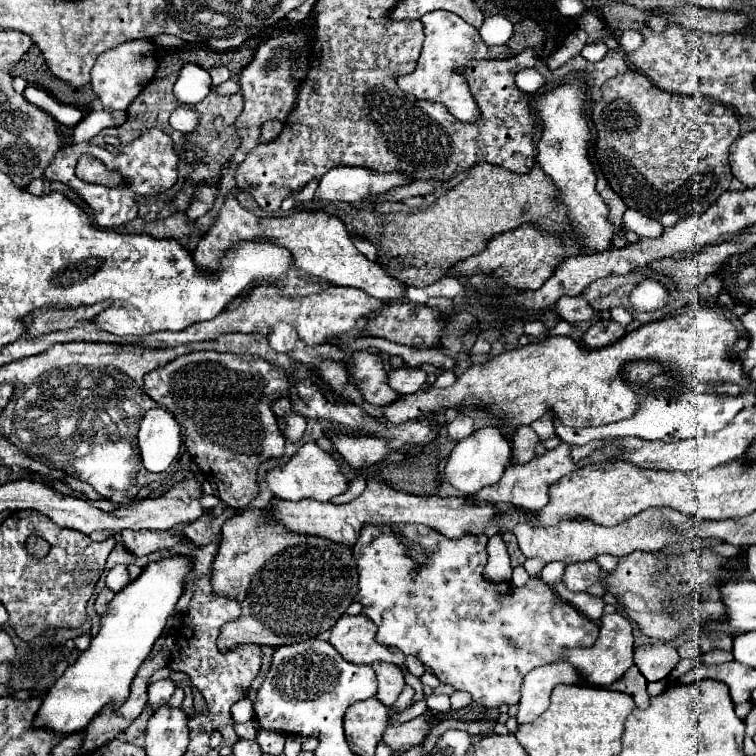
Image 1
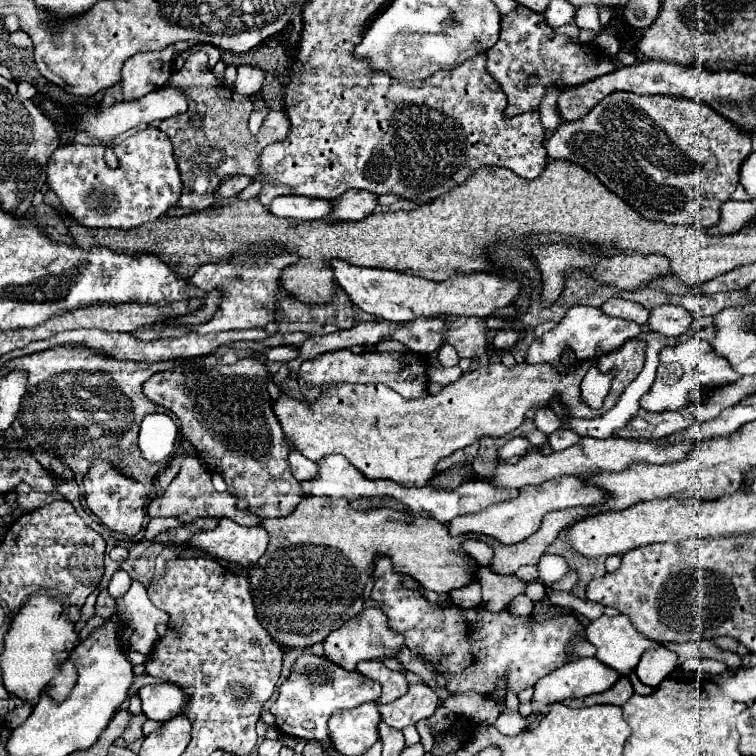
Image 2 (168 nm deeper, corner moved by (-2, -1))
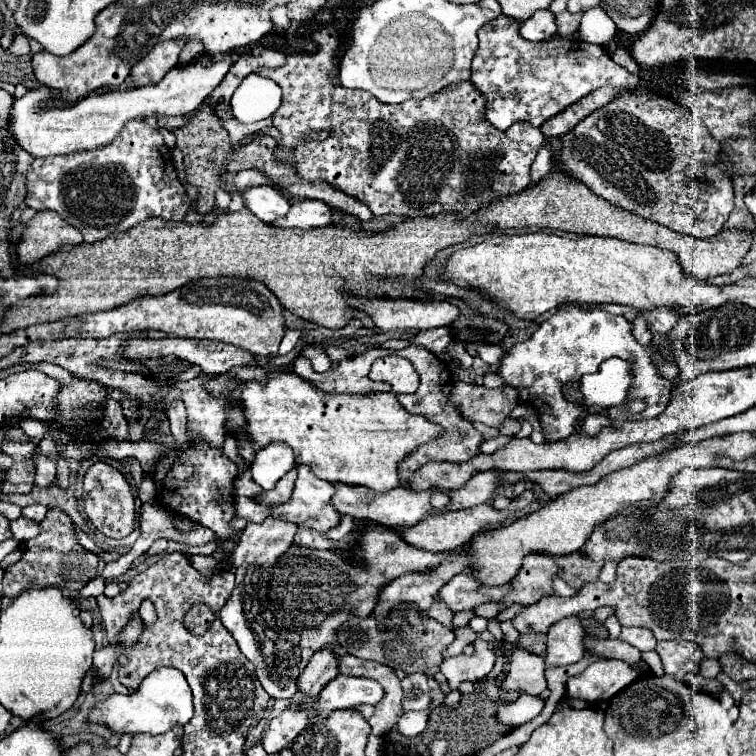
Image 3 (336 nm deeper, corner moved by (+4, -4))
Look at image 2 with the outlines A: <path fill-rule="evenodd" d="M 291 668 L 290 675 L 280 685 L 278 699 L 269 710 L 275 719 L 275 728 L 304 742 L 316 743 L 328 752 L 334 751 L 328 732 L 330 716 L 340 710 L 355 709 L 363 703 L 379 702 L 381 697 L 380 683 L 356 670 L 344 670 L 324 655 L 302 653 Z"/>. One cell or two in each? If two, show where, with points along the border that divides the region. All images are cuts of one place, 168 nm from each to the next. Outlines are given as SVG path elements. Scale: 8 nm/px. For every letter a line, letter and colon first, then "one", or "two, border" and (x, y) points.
A: one

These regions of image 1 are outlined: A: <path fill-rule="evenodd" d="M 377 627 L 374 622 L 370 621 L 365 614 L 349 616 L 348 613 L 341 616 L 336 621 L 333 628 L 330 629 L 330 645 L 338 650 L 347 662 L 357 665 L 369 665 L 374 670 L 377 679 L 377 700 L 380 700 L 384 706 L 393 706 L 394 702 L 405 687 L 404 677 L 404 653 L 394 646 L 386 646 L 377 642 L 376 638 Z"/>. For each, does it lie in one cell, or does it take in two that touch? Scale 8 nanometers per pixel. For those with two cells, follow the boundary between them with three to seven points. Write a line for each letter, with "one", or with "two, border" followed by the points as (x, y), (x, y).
A: two, border (369, 665), (373, 661), (381, 660), (393, 663), (403, 669)

